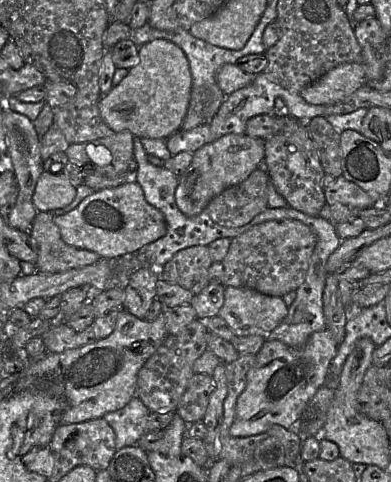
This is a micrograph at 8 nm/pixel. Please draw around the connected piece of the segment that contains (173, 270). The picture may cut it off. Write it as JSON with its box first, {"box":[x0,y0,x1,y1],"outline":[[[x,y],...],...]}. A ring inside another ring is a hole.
{"box":[159,245,212,295],"outline":[[[197,245],[178,251],[159,270],[159,279],[176,284],[194,295],[208,284],[208,269],[212,264],[209,248]]]}

